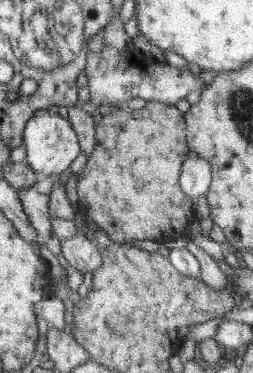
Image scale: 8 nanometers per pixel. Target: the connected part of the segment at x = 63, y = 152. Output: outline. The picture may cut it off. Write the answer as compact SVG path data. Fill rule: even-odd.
M52 109L38 110L28 121L24 133L26 147L25 164L30 166L37 174L44 177L55 177L62 171L71 170L74 161L81 155L81 141L77 131L73 129L69 119L58 116Z

